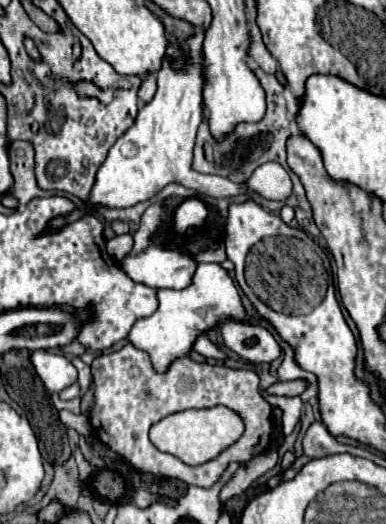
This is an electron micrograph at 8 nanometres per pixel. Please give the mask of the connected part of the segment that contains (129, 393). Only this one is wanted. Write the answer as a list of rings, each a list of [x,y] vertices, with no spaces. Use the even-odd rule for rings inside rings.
[[[127,344],[117,352],[97,356],[91,364],[91,372],[95,380],[95,404],[89,414],[93,432],[103,444],[127,458],[141,472],[163,478],[177,478],[199,488],[211,488],[231,462],[249,462],[270,444],[273,408],[261,396],[259,376],[253,370],[237,370],[223,364],[199,364],[189,358],[177,358],[165,372],[157,372],[147,352]],[[219,404],[241,414],[245,422],[243,438],[239,444],[227,450],[227,460],[211,460],[203,464],[203,468],[189,468],[175,456],[157,450],[149,442],[149,428],[167,414],[189,408],[213,408]]]

